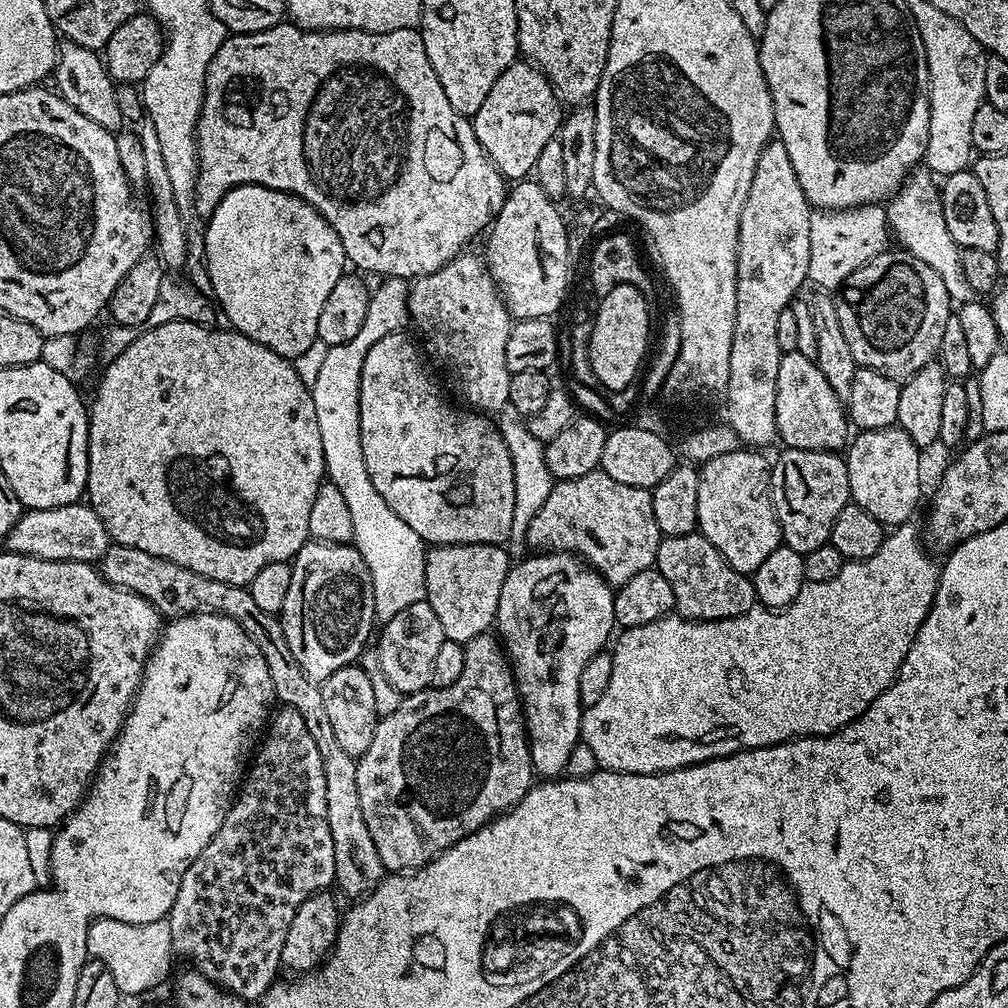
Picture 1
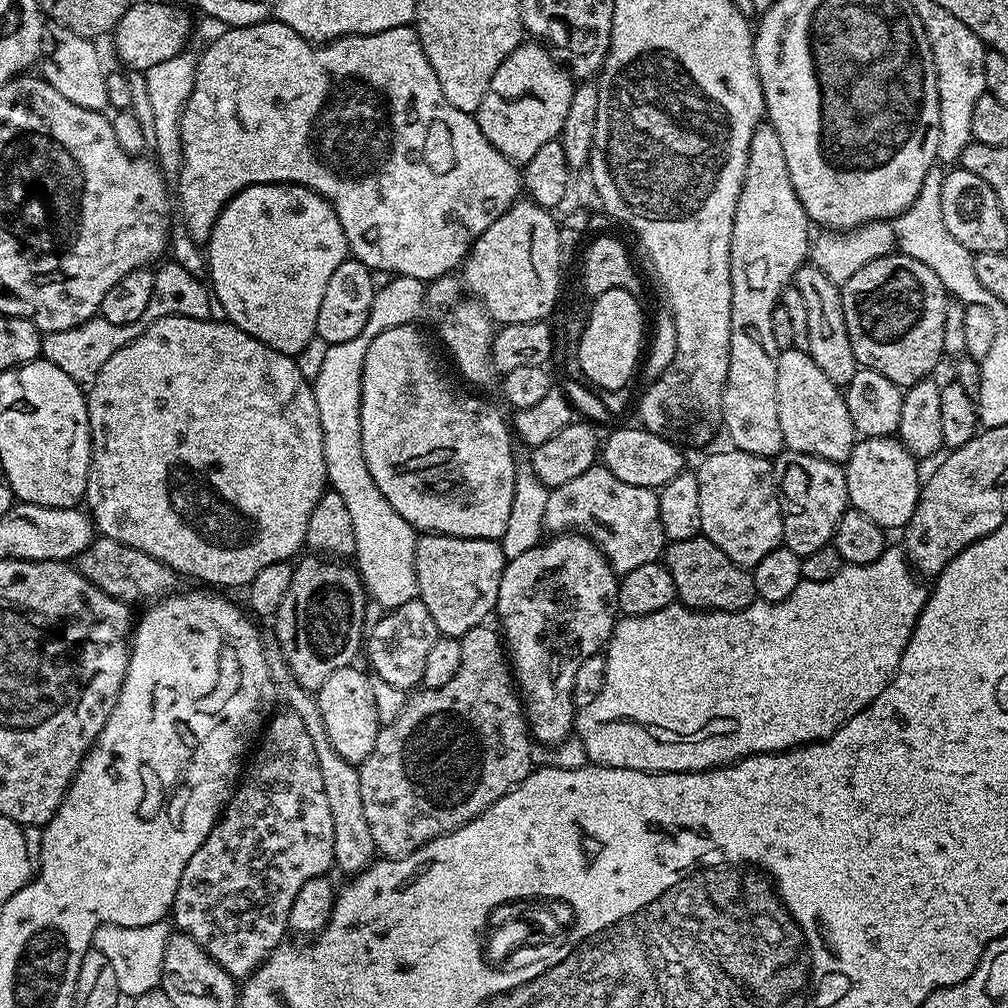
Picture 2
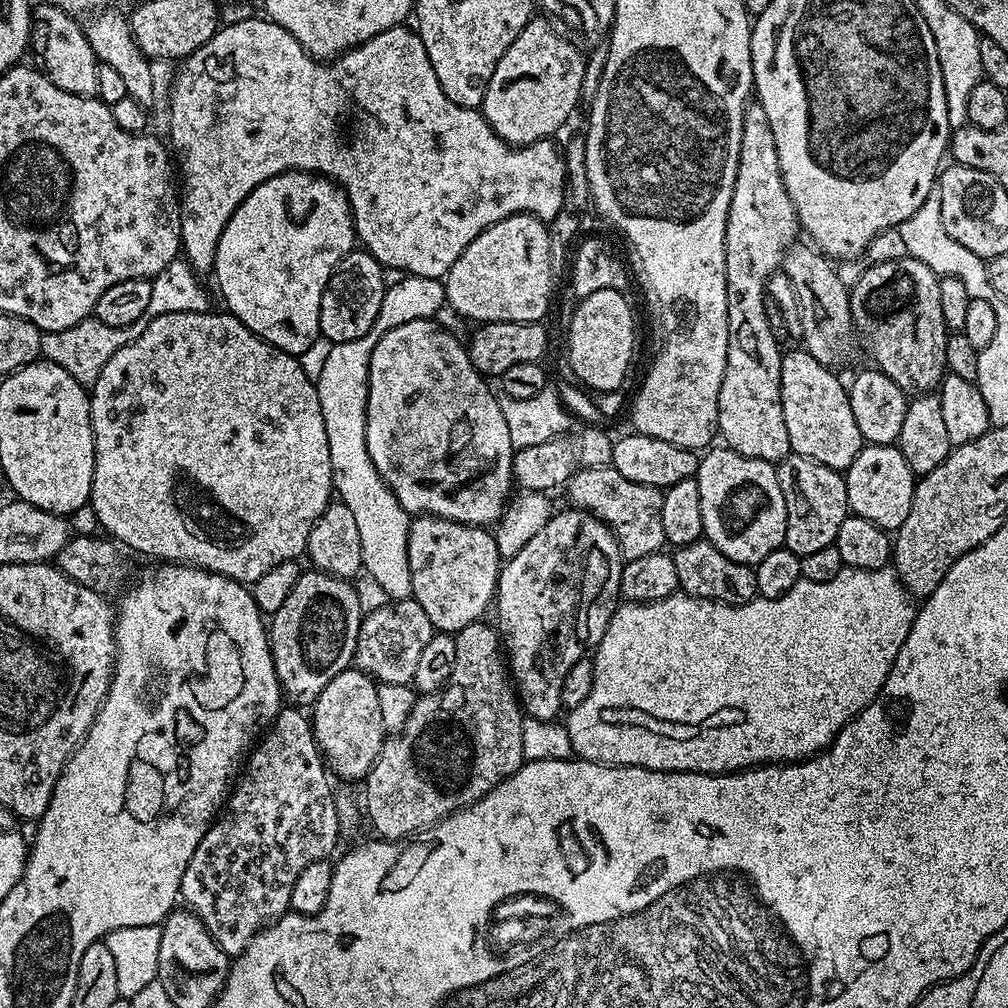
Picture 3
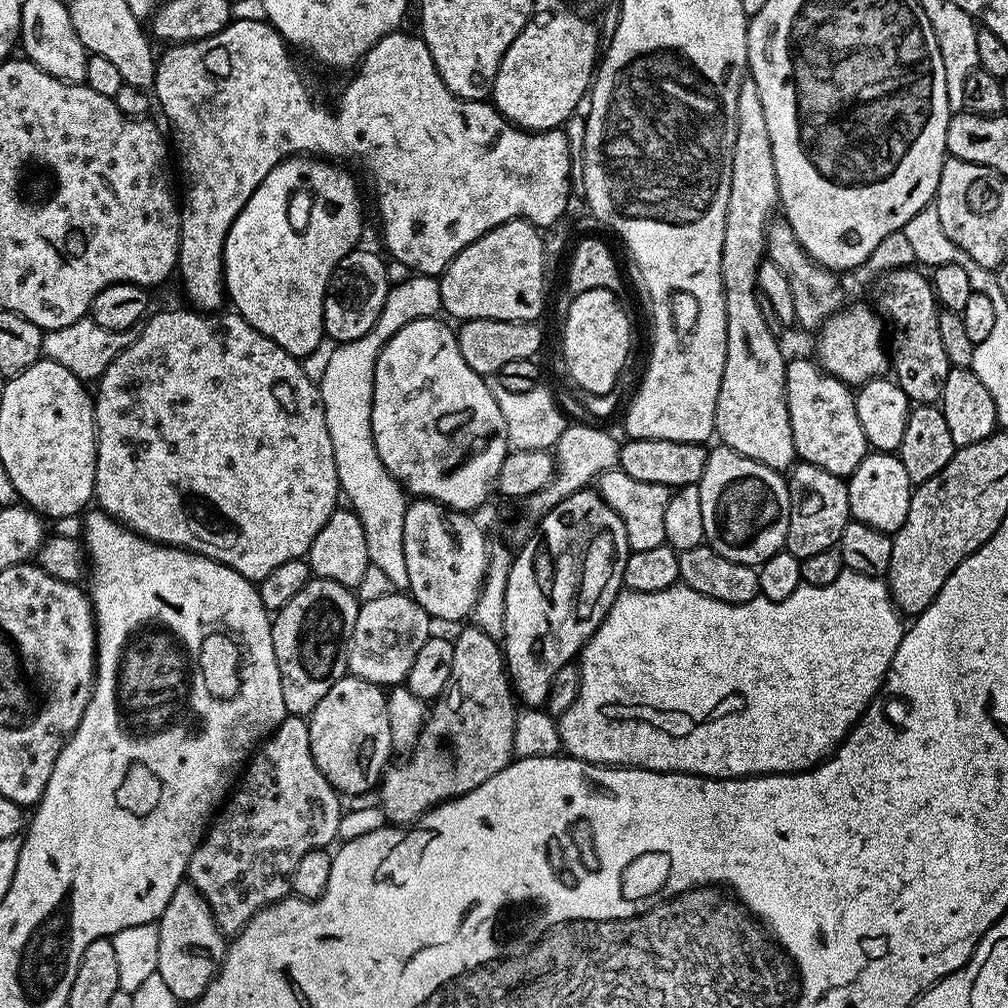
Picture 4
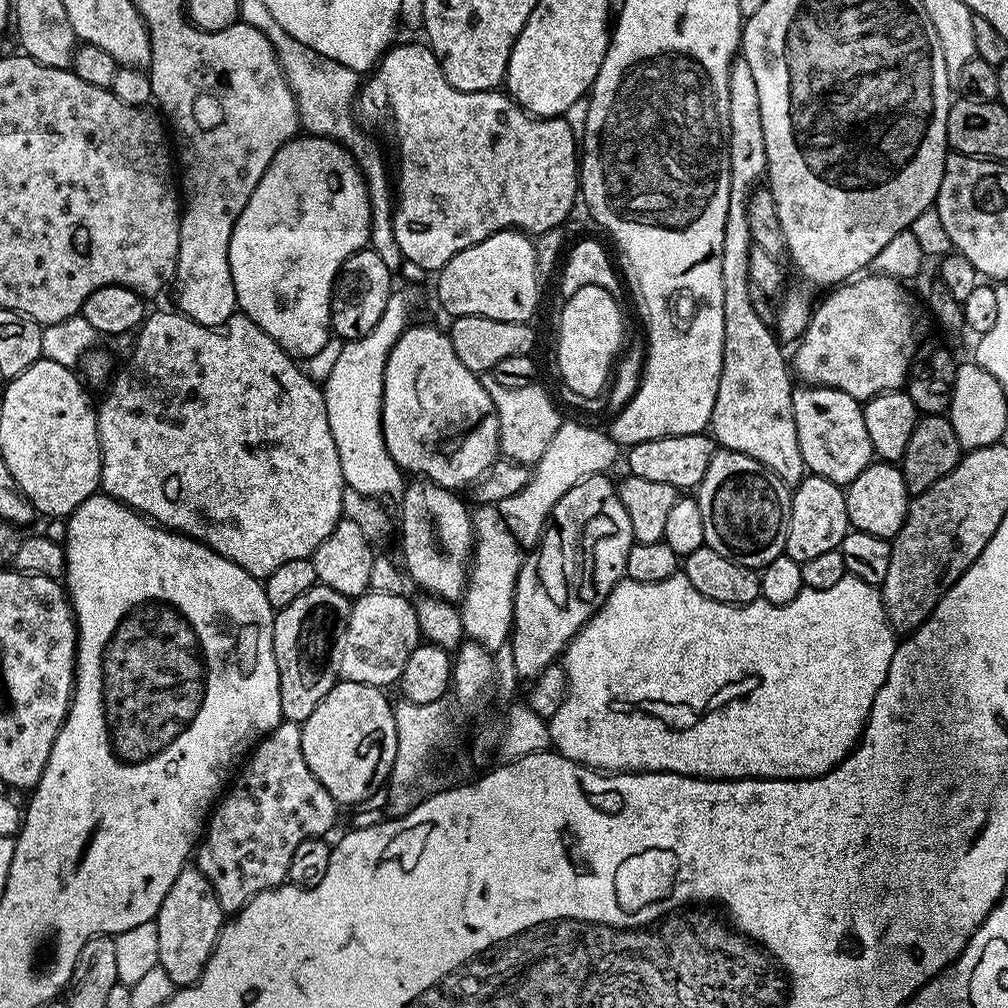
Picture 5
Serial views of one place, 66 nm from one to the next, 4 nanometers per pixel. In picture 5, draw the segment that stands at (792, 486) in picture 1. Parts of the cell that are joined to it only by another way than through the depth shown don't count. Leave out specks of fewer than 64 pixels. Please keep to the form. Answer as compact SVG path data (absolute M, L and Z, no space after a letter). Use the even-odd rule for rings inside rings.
M811 474L805 475L804 479L795 485L784 555L801 564L840 547L842 538L850 531L844 494L845 489L841 485Z

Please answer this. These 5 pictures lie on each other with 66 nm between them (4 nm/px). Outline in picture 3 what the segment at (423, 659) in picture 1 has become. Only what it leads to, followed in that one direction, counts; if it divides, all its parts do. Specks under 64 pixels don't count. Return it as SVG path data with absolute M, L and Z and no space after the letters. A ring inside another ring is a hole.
M416 600L384 602L381 608L374 609L369 616L367 613L360 621L355 663L381 684L411 685L418 658L433 635L430 618L426 618L426 610Z

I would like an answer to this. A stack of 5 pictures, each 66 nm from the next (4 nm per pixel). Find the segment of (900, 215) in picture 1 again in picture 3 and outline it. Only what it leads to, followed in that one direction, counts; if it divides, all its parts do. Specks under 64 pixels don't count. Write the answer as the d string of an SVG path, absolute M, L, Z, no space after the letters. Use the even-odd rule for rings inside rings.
M938 184L934 185L930 190L930 194L927 195L926 202L897 228L906 245L907 255L914 257L916 261L922 261L939 277L958 278L966 287L966 292L974 300L986 301L991 304L992 300L998 299L998 294L994 290L994 286L991 286L989 282L987 263L980 256L967 250L966 246L956 242L950 234L946 234L941 220L941 200L941 188Z

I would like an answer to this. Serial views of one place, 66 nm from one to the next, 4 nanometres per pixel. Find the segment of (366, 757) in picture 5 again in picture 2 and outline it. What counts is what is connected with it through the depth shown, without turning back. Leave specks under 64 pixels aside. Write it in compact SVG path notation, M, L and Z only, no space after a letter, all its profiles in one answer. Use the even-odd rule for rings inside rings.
M356 666L334 670L334 674L326 678L318 693L322 722L326 722L326 734L330 734L334 750L338 750L346 762L357 766L364 763L370 750L374 750L374 742L382 727L378 718L378 706L374 706L372 676L365 672L359 672Z

